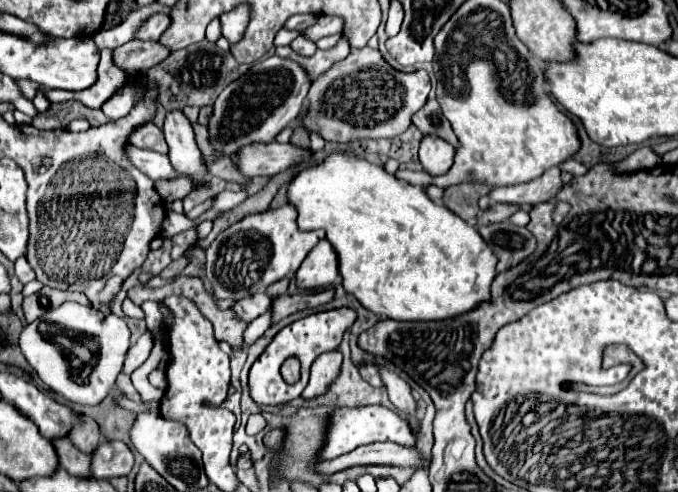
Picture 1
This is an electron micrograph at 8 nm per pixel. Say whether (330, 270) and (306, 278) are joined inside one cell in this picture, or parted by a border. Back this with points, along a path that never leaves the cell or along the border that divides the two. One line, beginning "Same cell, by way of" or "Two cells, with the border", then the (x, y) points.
Same cell, by way of (318, 271)

